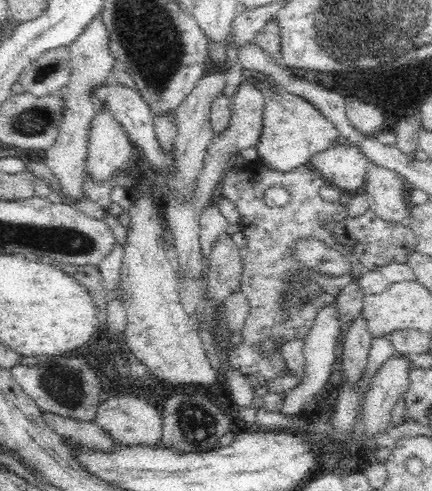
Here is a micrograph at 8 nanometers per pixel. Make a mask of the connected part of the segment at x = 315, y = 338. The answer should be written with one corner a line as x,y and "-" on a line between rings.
335,302
326,305
327,306
324,306
318,312
309,333
304,338
304,376
299,384
292,390
286,392
282,410
278,410
278,412
284,414
284,416
294,417
296,414
302,412
304,404
310,402
315,394
323,392
324,388
329,386
329,381
334,379
334,369
332,368
335,363
334,360
336,360
336,350
334,346
336,346
336,342
338,342
336,338
340,336
341,322
338,318
338,307
336,307

